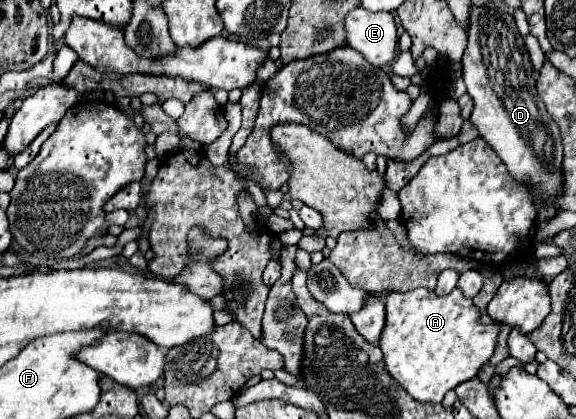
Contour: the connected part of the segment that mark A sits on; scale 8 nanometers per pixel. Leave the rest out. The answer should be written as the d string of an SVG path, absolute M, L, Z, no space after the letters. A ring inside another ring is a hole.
M429 289L391 293L385 299L385 309L387 327L379 341L385 367L417 401L443 401L449 389L473 379L497 347L499 325L483 325L481 311L459 289L453 289L445 297Z

